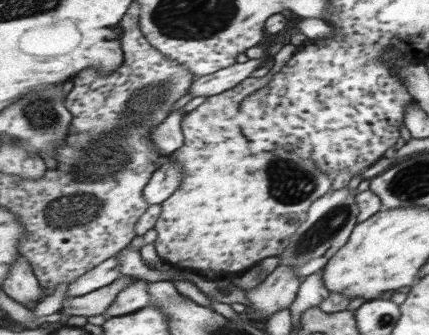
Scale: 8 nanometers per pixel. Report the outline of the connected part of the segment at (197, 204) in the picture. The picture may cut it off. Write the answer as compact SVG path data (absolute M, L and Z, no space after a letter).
M290 43L282 45L271 57L272 67L264 76L247 78L222 94L207 97L199 107L186 114L183 121L184 147L170 155L170 159L183 164L182 172L186 176L176 194L161 204L164 212L160 213L162 216L157 219L158 224L154 225L155 230L160 232L158 242L154 242L155 250L158 248L156 253L170 264L214 272L243 272L264 258L281 256L288 249L290 238L307 221L312 203L333 188L334 179L318 170L315 160L308 158L304 168L300 168L298 161L288 162L288 158L276 158L276 154L268 154L268 151L256 151L236 124L236 114L240 112L243 100L268 86L273 75L290 60L296 49Z

